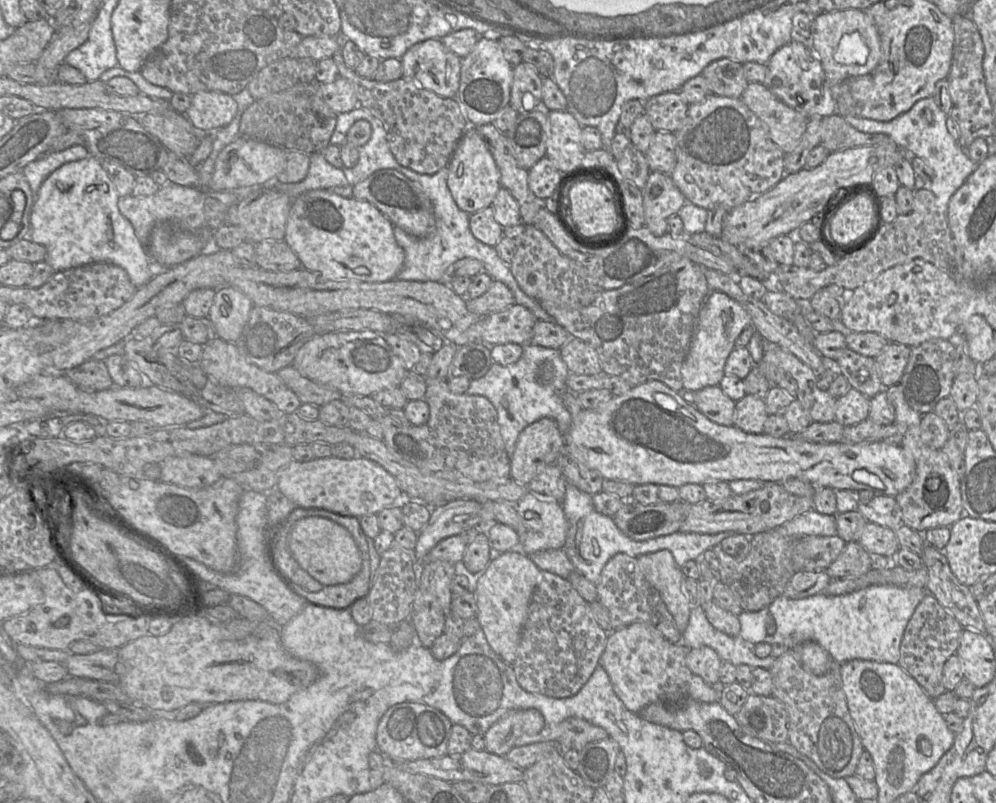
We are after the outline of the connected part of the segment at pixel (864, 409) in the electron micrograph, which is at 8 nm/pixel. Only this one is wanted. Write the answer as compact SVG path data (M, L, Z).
M851 388L836 400L835 421L844 427L852 426L868 419L869 412L870 398Z

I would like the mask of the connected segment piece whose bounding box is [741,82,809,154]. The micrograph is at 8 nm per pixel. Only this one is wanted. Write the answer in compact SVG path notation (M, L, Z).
M749 82L741 99L765 123L784 154L796 148L806 130L807 116L782 102L763 83Z

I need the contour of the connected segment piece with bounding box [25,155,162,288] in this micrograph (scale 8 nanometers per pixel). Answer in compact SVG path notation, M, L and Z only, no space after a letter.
M90 155L85 159L68 162L53 171L42 183L30 213L29 238L46 249L44 261L55 272L97 262L109 262L123 268L136 288L146 284L162 268L153 262L135 235L131 223L118 209L119 195L101 161Z

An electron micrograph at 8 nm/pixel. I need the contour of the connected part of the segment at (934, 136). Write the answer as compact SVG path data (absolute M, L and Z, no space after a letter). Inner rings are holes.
M933 97L917 101L910 110L890 121L876 121L856 116L845 116L844 119L861 132L886 134L905 153L922 158L933 170L928 189L934 193L946 214L950 198L978 166L978 163L969 158L966 150L948 132L947 114L937 106Z

